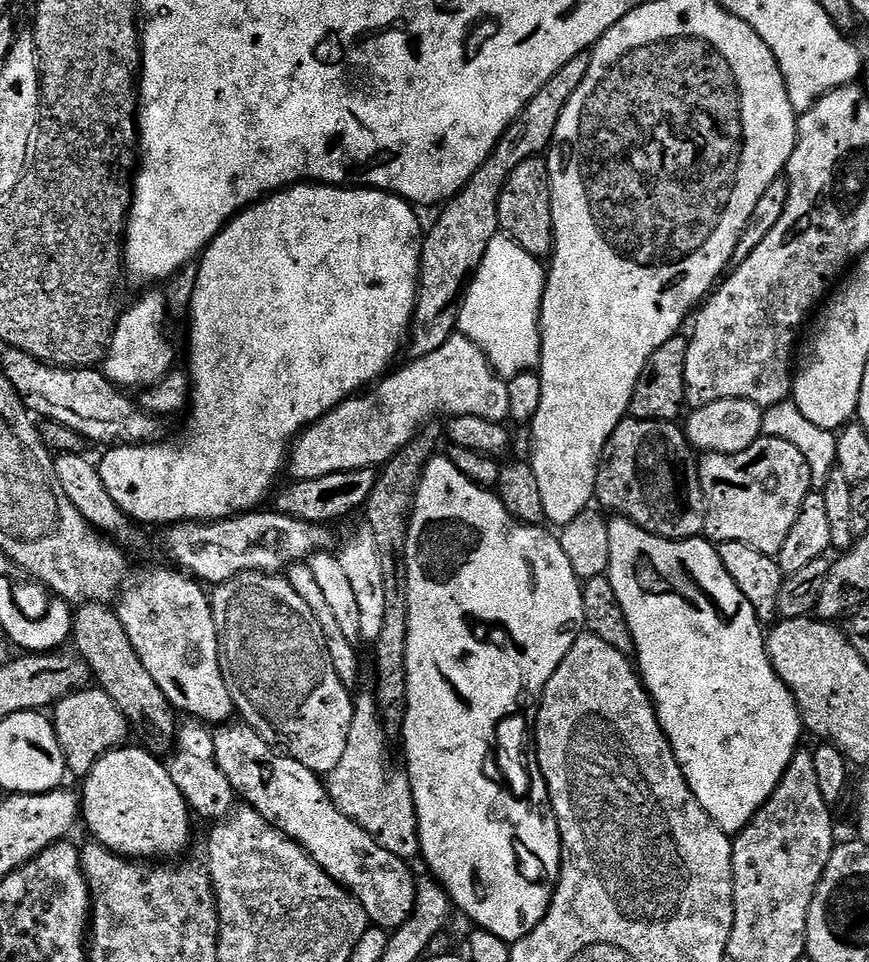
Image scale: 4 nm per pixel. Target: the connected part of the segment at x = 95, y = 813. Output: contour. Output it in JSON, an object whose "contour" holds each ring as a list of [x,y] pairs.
{"contour":[[[121,746],[110,750],[102,758],[98,758],[98,762],[94,762],[94,766],[90,770],[88,776],[83,777],[84,792],[82,791],[82,820],[88,823],[88,828],[92,831],[91,839],[97,844],[106,846],[111,852],[116,852],[119,856],[127,856],[137,862],[143,861],[145,858],[156,858],[152,856],[168,856],[164,858],[180,858],[184,851],[188,848],[188,839],[192,836],[192,820],[190,809],[182,790],[178,790],[178,786],[174,786],[174,778],[170,778],[167,763],[163,759],[159,760],[156,756],[151,756],[144,748],[128,748],[129,746]]]}

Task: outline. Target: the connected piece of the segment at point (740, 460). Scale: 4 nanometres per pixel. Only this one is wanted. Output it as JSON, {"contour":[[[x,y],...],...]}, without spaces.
{"contour":[[[761,435],[738,454],[709,452],[699,461],[699,466],[708,503],[703,535],[717,545],[746,542],[746,546],[754,546],[762,554],[779,557],[790,530],[794,530],[802,502],[813,491],[810,466],[802,451],[790,441]]]}

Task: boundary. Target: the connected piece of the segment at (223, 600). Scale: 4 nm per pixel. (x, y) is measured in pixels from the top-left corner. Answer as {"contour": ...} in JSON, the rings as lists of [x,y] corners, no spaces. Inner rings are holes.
{"contour":[[[243,572],[230,578],[224,584],[215,585],[210,592],[210,603],[214,626],[220,639],[222,678],[226,682],[226,690],[230,690],[232,706],[238,713],[239,719],[250,725],[267,744],[276,746],[279,745],[279,740],[288,744],[287,755],[302,762],[302,766],[306,766],[306,770],[317,774],[333,772],[338,766],[338,762],[342,762],[342,754],[348,745],[350,726],[356,710],[353,693],[344,685],[342,678],[338,678],[338,670],[334,670],[334,662],[330,662],[330,650],[326,642],[326,634],[322,630],[322,626],[318,626],[318,618],[314,618],[314,610],[310,610],[310,606],[306,606],[306,602],[302,602],[302,598],[298,598],[298,590],[294,590],[294,586],[290,586],[287,578],[270,572]]]}

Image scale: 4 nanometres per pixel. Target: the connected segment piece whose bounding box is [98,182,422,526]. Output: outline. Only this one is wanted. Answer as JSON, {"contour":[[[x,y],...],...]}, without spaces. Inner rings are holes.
{"contour":[[[305,182],[291,184],[288,188],[282,188],[279,192],[273,192],[272,195],[248,205],[212,239],[212,243],[204,249],[198,260],[198,286],[194,286],[190,309],[192,329],[188,332],[186,368],[191,375],[192,417],[188,420],[184,437],[173,444],[153,442],[112,446],[105,451],[108,453],[98,460],[102,482],[106,482],[110,498],[118,502],[118,506],[127,516],[131,516],[133,521],[141,525],[160,524],[159,526],[226,520],[229,516],[255,509],[259,505],[256,503],[263,496],[273,495],[277,487],[276,479],[279,478],[280,471],[285,471],[290,445],[296,437],[311,424],[321,420],[327,412],[334,410],[343,400],[375,385],[397,363],[396,355],[399,354],[400,348],[402,352],[405,347],[410,336],[412,317],[416,315],[416,289],[420,282],[422,243],[422,228],[420,232],[420,220],[416,217],[416,212],[417,209],[413,205],[393,192],[379,192],[376,188],[359,186]]]}

